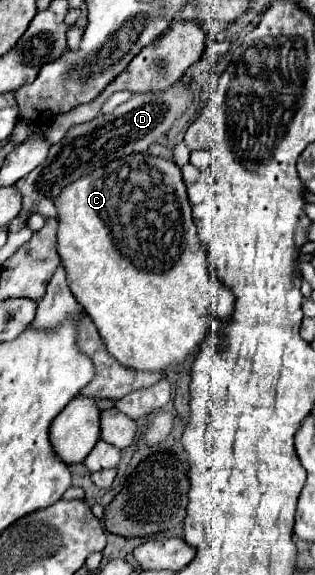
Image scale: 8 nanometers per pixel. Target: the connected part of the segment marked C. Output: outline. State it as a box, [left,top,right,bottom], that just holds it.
[53,152,233,372]

